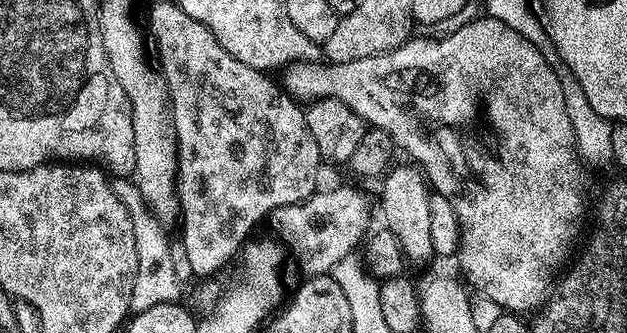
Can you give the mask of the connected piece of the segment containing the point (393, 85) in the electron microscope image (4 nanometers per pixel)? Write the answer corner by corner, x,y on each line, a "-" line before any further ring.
480,16
480,18
473,19
472,22
465,23
460,30
455,30
452,34
445,35
440,42
438,42
435,38
418,38
418,36
415,36
405,44
401,44
389,52
378,54
377,56
365,56
365,60
331,62
330,64
326,64
327,66
321,63
322,62
318,61
299,62
288,67
286,72
282,75
284,78
281,78
282,85
285,87
287,93
290,94
292,98
303,104
310,104
314,102
316,98
336,98
337,100
341,100
341,104
345,104
353,111
353,113
355,113
355,117
360,123
362,121
367,122
363,124
366,124
368,127
376,126
385,132
389,132
391,134
391,139
395,141
396,147
398,147
402,153
404,150
404,152
411,157
408,159
410,159
412,163
418,164
421,167
423,173
427,176
427,181
432,191
436,194
440,194
441,196
445,196
445,200
449,200
449,204
453,204
453,212
457,212
457,216
459,217
459,252
457,255
457,263
459,262
460,268
463,269
464,275
462,274
462,277
465,279
466,285
470,287
470,289
474,291
478,297
488,298
489,300
495,301
495,303
498,304
504,312
527,316
527,313
529,313
530,310
533,310
532,312
538,311
540,307
542,307
551,297
553,287
556,285
561,271
568,265
567,257
570,256
571,249
574,248
575,241
578,240
579,233
583,230
583,213
587,210
587,182
583,179
583,169
585,169
585,163
583,159
579,157
579,153
577,152
577,140
575,139
575,133
573,132
573,120
569,120
569,112
565,109
565,92
561,88
561,80
559,79
560,71
558,69
554,70
554,68
551,67
552,63
549,59
546,58
546,56
542,54
542,52
540,52
540,50
538,50
538,48
535,47
535,45
533,45
529,40
525,40
525,36
521,36
509,24
501,24
501,20
486,16

